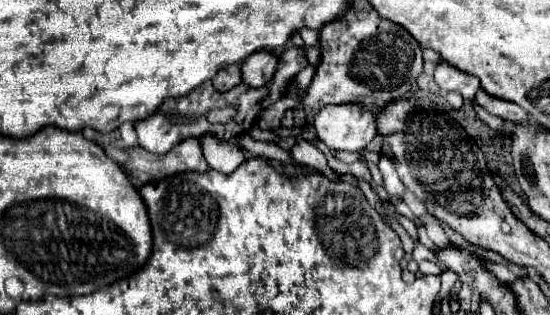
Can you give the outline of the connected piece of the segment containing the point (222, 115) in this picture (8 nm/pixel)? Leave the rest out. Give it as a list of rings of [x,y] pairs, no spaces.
[[[225,107],[225,109],[217,111],[217,113],[211,113],[209,121],[213,121],[213,123],[229,123],[235,115],[237,115],[237,107]]]

